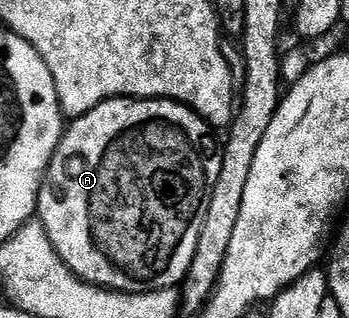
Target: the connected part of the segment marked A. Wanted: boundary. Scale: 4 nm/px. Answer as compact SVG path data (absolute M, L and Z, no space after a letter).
M119 98L117 100L106 100L100 106L96 106L88 114L71 119L68 127L62 133L62 141L59 142L57 150L54 151L52 162L46 168L46 177L42 180L42 189L38 195L37 219L42 221L44 230L62 261L76 274L79 280L86 284L95 284L98 288L108 288L112 292L159 292L165 288L178 288L183 278L188 274L188 266L192 266L192 258L196 254L196 242L200 238L200 226L204 226L204 214L208 210L208 198L212 198L212 186L216 186L216 178L220 178L220 162L222 153L219 141L214 141L215 133L209 124L198 115L197 112L187 108L185 104L177 104L175 100L160 100L157 98Z

